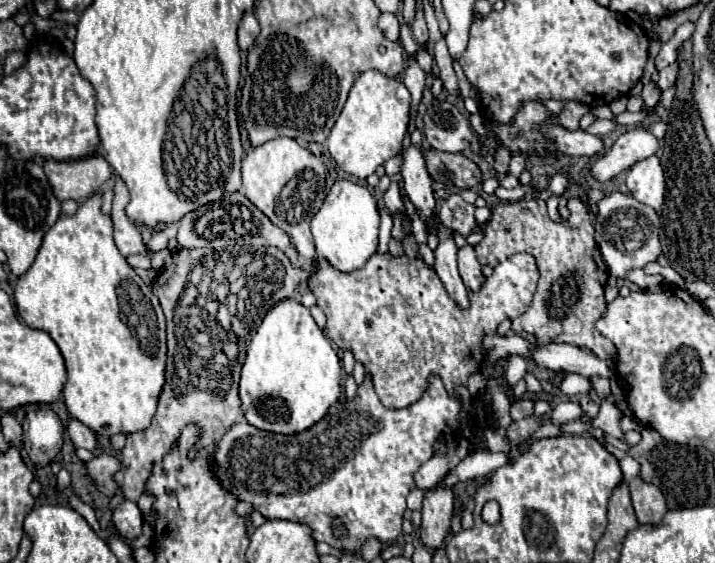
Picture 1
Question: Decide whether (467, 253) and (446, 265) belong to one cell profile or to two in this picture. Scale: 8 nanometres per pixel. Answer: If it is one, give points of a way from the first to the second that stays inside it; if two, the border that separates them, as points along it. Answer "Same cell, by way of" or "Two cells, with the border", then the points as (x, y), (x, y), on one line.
Two cells, with the border (457, 249), (457, 264), (459, 274), (462, 278), (462, 281), (464, 282), (464, 285), (469, 289), (469, 291)

